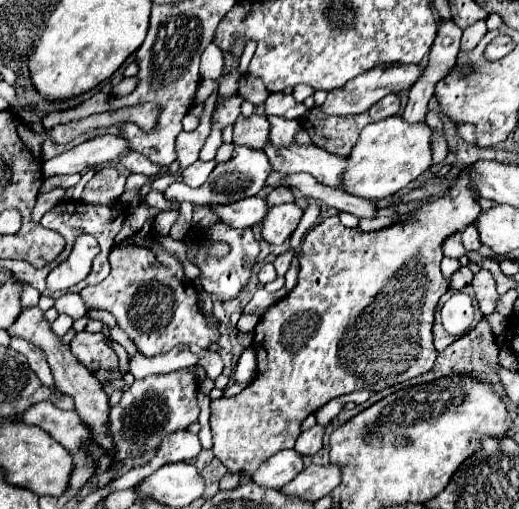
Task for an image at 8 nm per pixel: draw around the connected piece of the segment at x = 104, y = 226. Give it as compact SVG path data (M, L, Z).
M63 201L63 203L55 205L51 211L47 211L47 213L41 217L41 225L43 225L43 227L55 229L57 233L61 233L61 235L65 237L65 249L63 249L63 253L59 255L57 261L63 261L63 259L69 255L69 251L71 251L73 241L75 241L77 235L81 235L81 233L91 233L91 235L95 235L95 237L99 239L99 245L101 245L99 263L93 263L91 273L87 275L87 279L79 281L77 287L67 289L69 293L79 293L83 287L97 285L101 279L105 279L105 277L109 275L109 261L107 261L107 257L109 257L111 247L113 247L111 243L113 243L115 235L123 229L127 217L129 217L129 209L127 209L123 203L111 203L111 205L85 205L85 203L79 203L79 201Z

